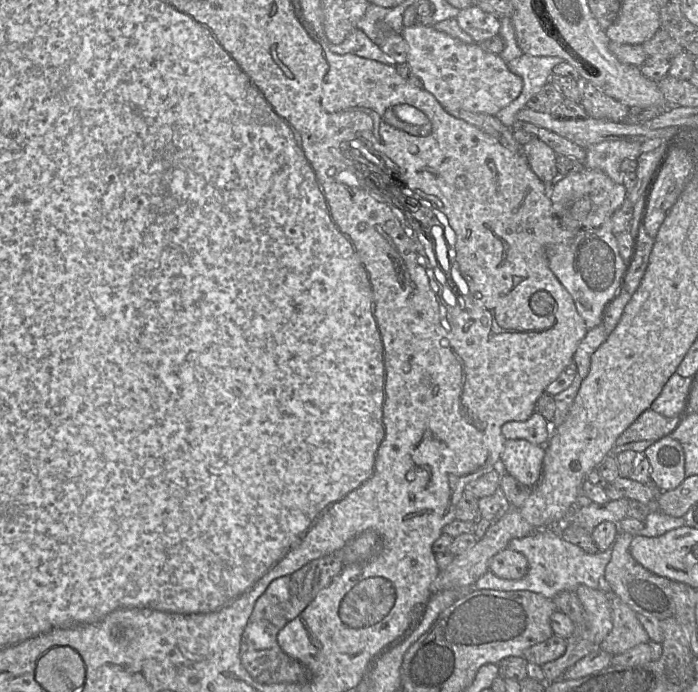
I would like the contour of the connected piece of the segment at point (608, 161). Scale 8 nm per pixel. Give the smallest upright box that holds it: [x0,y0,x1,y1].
[582,140,644,184]

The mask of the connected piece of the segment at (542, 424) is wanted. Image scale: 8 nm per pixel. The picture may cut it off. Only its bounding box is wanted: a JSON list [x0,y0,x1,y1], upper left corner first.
[501,412,551,445]

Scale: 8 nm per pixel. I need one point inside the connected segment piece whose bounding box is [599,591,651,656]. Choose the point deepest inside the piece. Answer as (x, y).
(627, 632)

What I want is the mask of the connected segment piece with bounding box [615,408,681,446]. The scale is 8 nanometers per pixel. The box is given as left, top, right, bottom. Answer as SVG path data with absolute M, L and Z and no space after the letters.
M651 408L645 410L616 440L617 446L641 440L657 441L670 435L681 417L669 418Z

